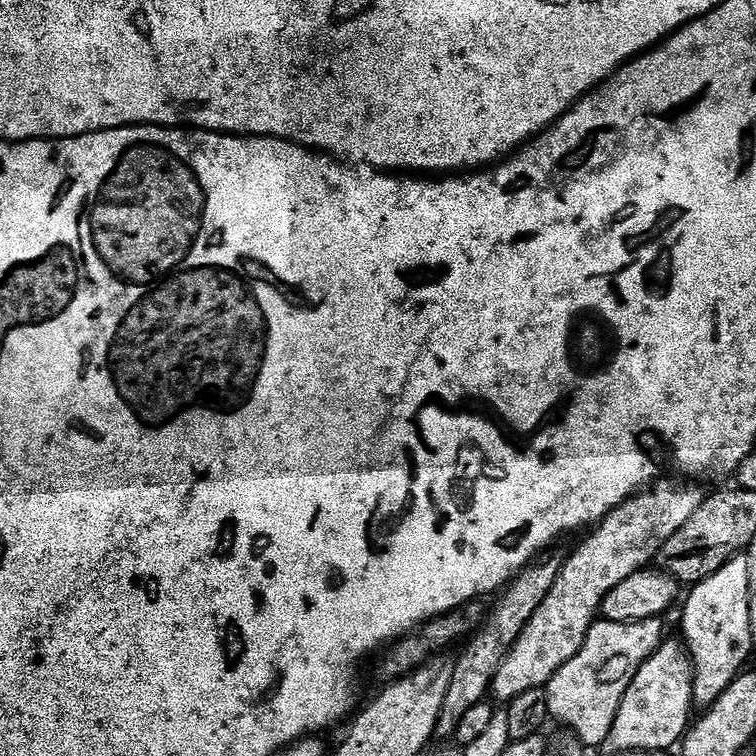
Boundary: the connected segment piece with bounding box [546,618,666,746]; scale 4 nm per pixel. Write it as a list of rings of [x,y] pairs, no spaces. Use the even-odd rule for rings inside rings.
[[[603,618],[597,619],[586,634],[586,642],[558,674],[546,686],[548,715],[553,721],[565,724],[567,731],[585,746],[603,745],[610,726],[618,714],[622,694],[626,686],[634,682],[634,674],[654,654],[660,641],[665,639],[663,619],[639,620],[633,624],[615,624]]]

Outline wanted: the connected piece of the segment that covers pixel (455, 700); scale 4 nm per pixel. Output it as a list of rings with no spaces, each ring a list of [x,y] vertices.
[[[552,550],[541,555],[527,568],[523,568],[512,579],[512,583],[499,593],[500,601],[493,612],[491,609],[487,613],[484,625],[459,649],[460,657],[455,657],[452,666],[450,690],[446,690],[446,702],[442,702],[442,714],[438,714],[436,736],[444,739],[441,741],[448,742],[455,737],[458,726],[470,710],[470,706],[478,706],[489,699],[492,683],[498,670],[502,670],[502,662],[506,662],[506,654],[512,652],[514,642],[518,642],[526,622],[534,618],[534,610],[538,610],[538,606],[542,606],[542,601],[546,599],[546,594],[550,594],[564,562],[565,557]]]

